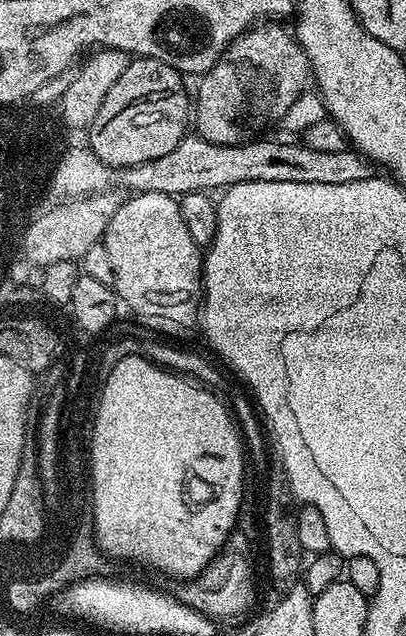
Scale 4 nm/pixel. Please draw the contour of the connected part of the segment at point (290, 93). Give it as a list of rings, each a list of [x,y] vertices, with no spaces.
[[[263,21],[244,31],[228,45],[217,65],[198,80],[199,92],[193,95],[193,127],[202,139],[226,147],[244,142],[274,119],[282,120],[289,113],[289,105],[308,90],[307,54],[283,26],[279,21]]]

